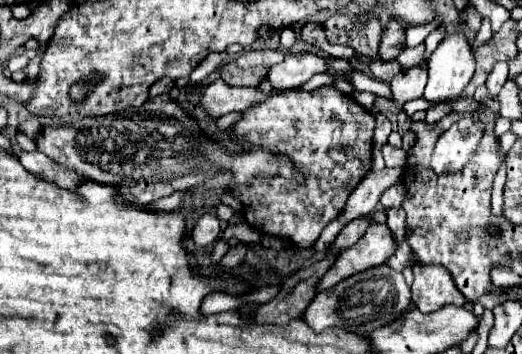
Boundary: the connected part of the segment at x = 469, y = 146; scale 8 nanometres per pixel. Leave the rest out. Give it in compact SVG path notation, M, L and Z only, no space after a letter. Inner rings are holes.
M469 116L455 122L437 140L431 156L431 168L437 174L453 174L461 170L465 162L469 162L469 154L475 152L479 140L483 138L484 130L485 125L481 120Z

